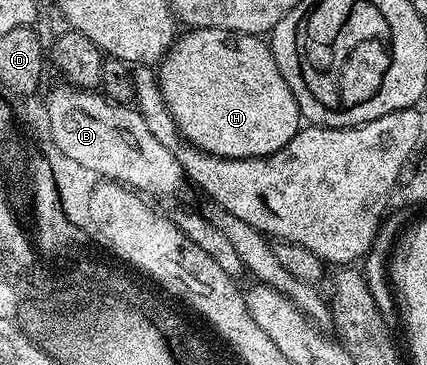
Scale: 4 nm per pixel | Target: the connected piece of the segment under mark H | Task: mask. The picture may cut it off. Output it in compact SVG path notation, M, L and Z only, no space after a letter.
M189 29L172 43L158 63L160 92L166 100L180 135L192 146L219 158L268 158L278 152L302 129L300 109L274 64L271 45L254 34L237 34L230 30Z

